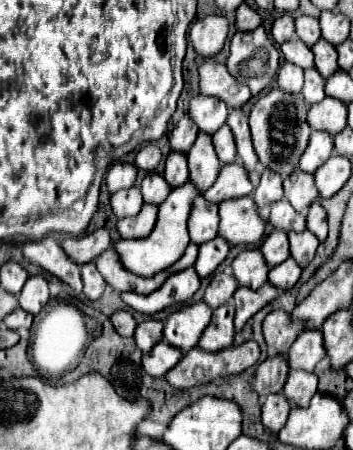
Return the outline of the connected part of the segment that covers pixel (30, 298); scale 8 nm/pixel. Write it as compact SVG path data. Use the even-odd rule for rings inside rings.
M31 276L25 282L25 286L23 286L23 290L17 298L19 298L19 306L25 312L37 316L45 308L45 304L49 302L49 284L47 284L47 280L43 276Z

